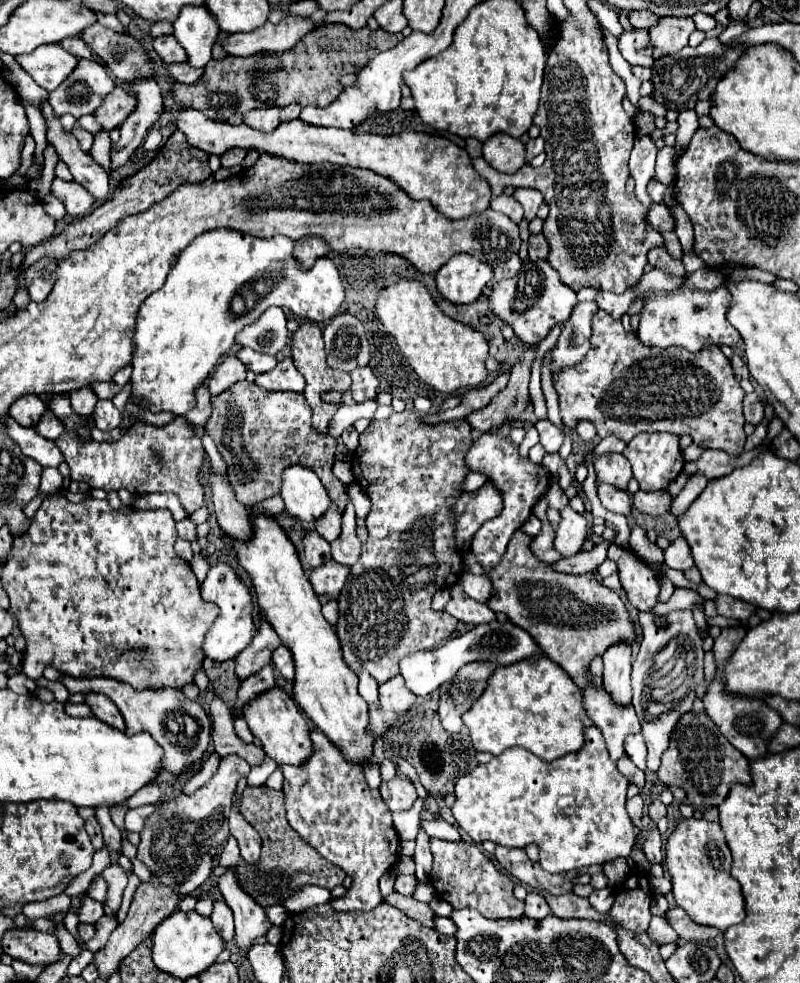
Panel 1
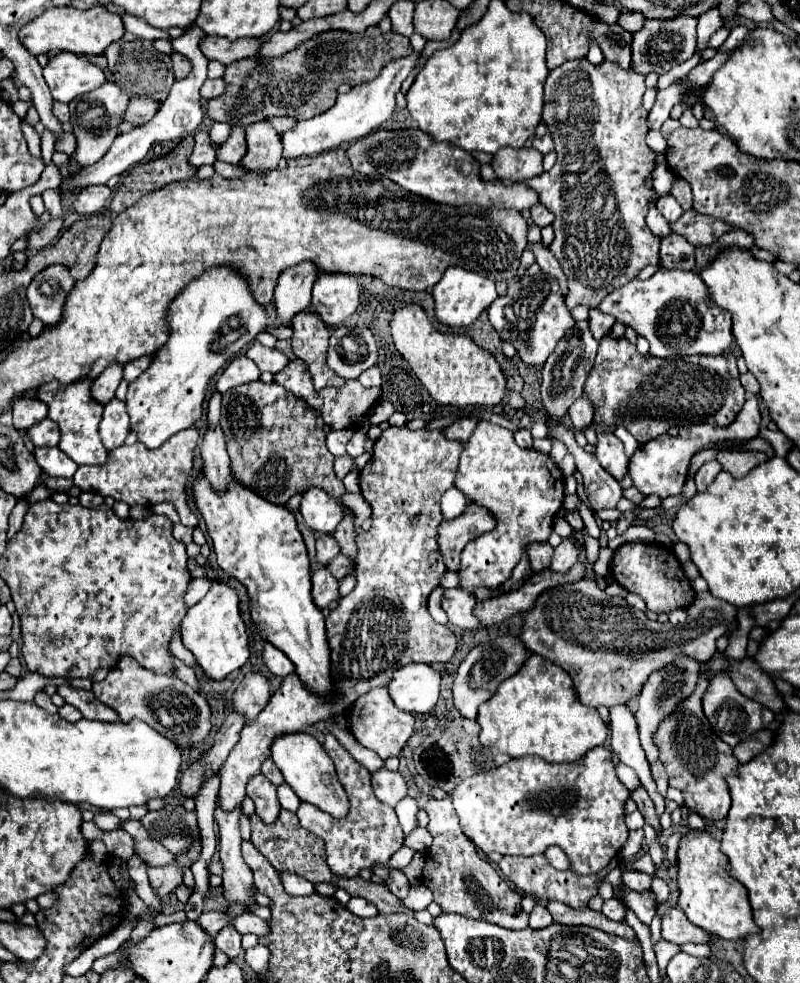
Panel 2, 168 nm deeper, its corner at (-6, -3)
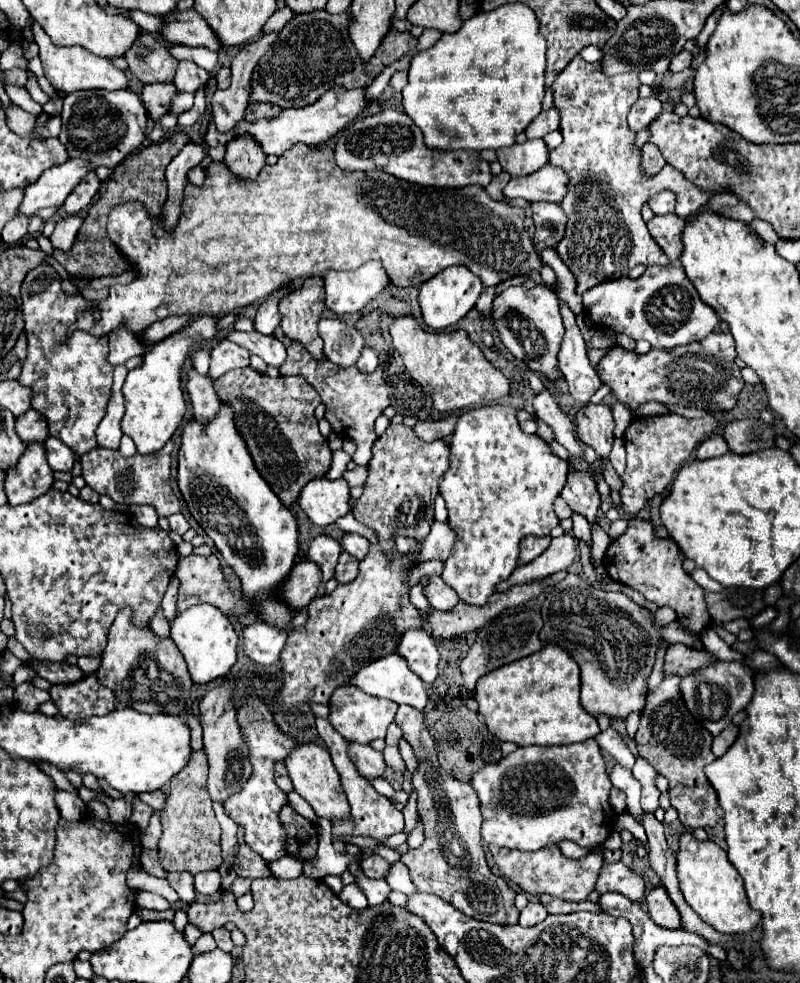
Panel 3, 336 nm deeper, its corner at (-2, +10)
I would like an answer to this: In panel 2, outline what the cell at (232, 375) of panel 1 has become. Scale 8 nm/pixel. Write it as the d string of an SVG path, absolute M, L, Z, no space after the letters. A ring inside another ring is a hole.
M237 355L227 365L227 369L221 373L221 377L217 381L217 391L219 393L227 393L229 389L233 389L237 385L243 385L243 383L249 383L249 381L259 379L259 375L261 375L259 367L249 357Z

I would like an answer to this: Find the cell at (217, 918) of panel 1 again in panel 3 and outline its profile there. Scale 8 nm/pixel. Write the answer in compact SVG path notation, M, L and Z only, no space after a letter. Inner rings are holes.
M223 926L223 928L217 928L217 930L213 930L211 932L213 934L213 938L215 938L215 942L217 942L217 946L223 950L223 952L231 952L233 950L233 942L231 942L231 932Z

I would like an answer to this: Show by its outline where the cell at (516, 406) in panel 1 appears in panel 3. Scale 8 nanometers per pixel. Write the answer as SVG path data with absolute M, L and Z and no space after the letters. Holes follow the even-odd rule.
M449 416L443 420L421 420L415 424L415 434L421 436L421 440L439 440L439 438L449 438L455 430L457 416Z

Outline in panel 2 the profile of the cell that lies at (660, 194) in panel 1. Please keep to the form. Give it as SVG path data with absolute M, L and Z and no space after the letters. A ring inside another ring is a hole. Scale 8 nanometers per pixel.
M661 197L659 201L657 201L657 211L667 219L667 223L675 223L681 215L683 215L683 209L681 209L681 205L673 199L673 197Z

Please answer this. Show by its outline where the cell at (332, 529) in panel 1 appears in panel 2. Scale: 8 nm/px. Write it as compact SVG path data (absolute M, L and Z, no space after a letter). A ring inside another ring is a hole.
M323 535L317 539L317 561L327 567L333 557L339 555L339 545L333 535Z

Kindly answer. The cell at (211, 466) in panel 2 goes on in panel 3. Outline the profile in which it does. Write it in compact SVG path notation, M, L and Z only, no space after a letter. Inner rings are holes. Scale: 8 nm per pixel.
M191 370L189 380L187 380L187 392L193 404L193 418L201 424L213 422L221 408L221 400L215 396L211 378L199 376L195 370Z

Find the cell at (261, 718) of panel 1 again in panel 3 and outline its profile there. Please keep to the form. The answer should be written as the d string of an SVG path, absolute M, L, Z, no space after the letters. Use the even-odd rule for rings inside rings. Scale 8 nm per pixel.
M297 742L295 748L289 752L289 756L285 758L285 766L287 766L289 778L293 782L293 788L313 806L313 810L319 818L333 820L333 818L347 818L349 816L349 802L343 792L339 774L329 758L327 748L321 748L313 742Z

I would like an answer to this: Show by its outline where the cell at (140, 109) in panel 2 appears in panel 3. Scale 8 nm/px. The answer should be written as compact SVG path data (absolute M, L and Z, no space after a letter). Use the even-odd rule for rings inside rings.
M165 82L165 84L145 84L141 90L141 100L147 110L147 114L157 120L159 116L167 114L167 100L175 94L175 84Z

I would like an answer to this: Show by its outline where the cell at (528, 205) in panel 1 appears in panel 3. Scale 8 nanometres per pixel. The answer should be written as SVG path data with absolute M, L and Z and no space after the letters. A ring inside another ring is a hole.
M533 202L533 220L535 220L535 246L541 250L545 246L555 246L565 232L565 224L567 224L567 216L563 214L563 210L559 208L559 204L553 202Z

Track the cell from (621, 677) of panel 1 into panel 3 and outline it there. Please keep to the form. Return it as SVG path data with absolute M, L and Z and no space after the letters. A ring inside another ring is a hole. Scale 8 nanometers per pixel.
M609 726L605 732L595 736L595 740L601 746L601 750L607 750L621 766L629 769L634 766L636 758L633 756L633 752L629 750L627 742L623 740L623 736L615 730L615 726Z

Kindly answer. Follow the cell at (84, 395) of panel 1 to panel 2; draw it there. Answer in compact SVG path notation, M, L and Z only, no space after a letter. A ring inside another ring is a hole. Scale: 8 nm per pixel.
M111 365L111 369L105 369L103 375L99 375L91 387L93 397L99 403L107 403L115 397L115 389L123 379L123 365Z

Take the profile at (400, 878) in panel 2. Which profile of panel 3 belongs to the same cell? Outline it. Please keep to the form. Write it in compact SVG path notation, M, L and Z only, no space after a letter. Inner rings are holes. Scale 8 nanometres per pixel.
M375 852L375 854L365 856L365 860L361 860L361 868L363 868L365 876L369 876L369 878L385 878L391 864Z

